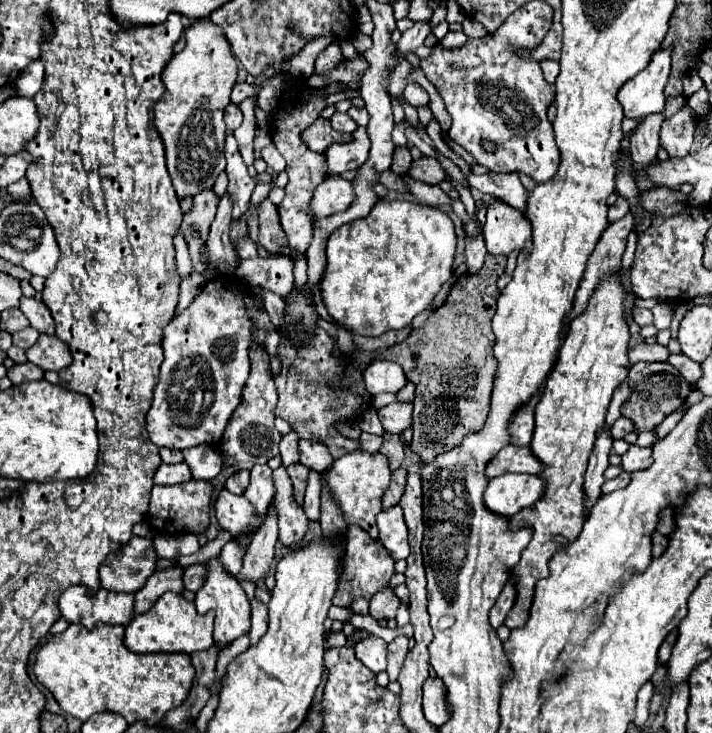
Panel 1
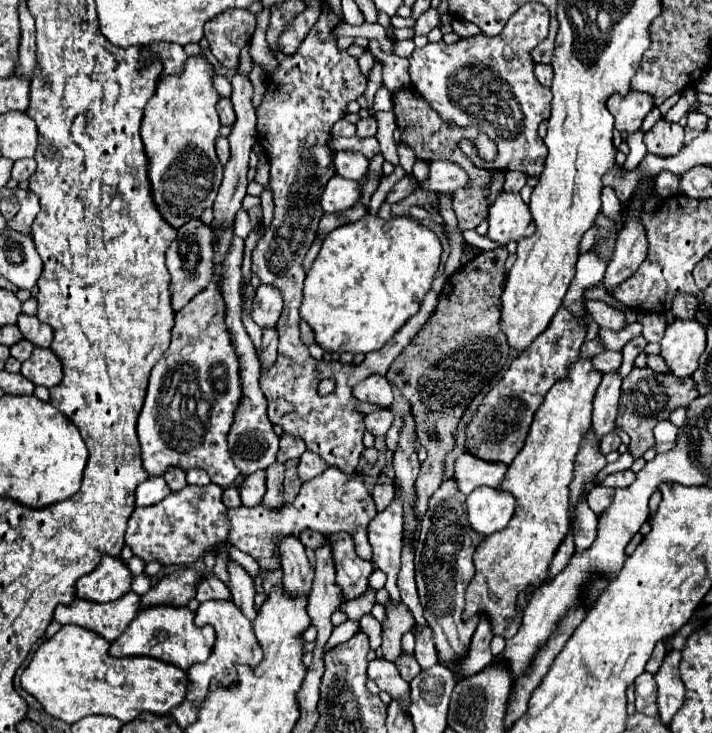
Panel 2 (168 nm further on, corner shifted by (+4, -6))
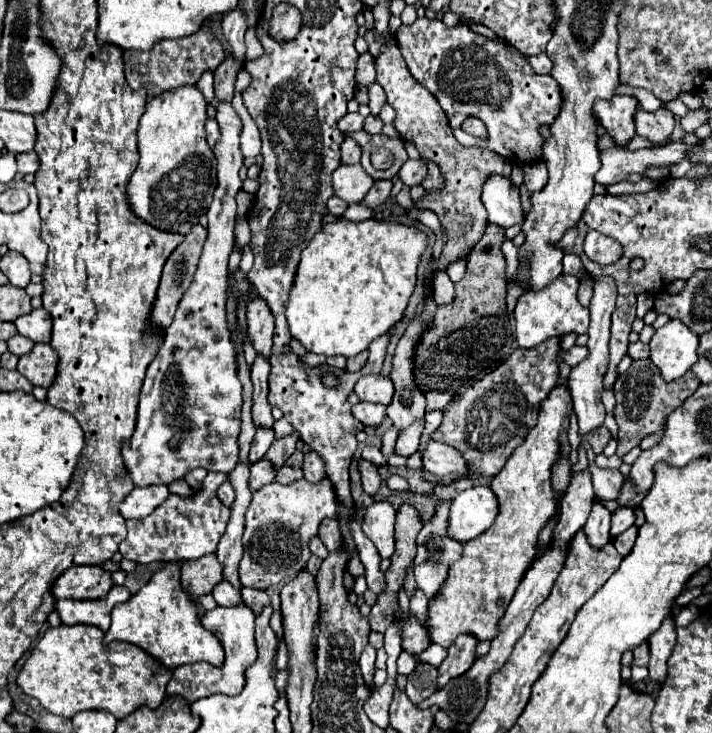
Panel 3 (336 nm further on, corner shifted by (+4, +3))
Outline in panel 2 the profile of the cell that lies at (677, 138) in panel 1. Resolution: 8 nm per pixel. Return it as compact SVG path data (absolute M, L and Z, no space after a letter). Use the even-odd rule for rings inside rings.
M660 119L646 135L644 143L650 153L658 157L672 157L684 145L684 127L680 123L668 123Z

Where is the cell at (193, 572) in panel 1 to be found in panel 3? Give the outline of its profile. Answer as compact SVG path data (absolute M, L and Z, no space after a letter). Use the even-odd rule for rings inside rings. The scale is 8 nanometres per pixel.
M220 582L214 592L212 592L214 600L220 604L220 606L238 606L242 604L242 596L240 596L240 590L234 590L230 582Z

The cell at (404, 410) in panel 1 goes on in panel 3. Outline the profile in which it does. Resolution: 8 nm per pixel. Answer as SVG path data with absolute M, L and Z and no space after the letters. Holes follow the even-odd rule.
M358 402L356 406L352 406L352 416L360 420L364 426L378 426L386 416L386 406L372 402Z

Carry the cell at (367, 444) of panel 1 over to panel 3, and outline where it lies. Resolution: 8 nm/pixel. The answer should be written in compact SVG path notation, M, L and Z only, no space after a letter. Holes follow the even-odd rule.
M366 446L366 448L362 450L362 458L370 460L370 462L372 462L376 468L380 468L380 466L386 466L386 458L382 456L380 448L376 448L376 446Z

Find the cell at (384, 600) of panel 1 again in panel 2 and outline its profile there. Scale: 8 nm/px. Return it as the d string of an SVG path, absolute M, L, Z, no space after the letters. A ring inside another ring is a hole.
M368 613L360 619L360 631L364 631L368 635L372 649L380 647L380 643L382 643L382 625L380 625L380 621L374 619L372 613Z

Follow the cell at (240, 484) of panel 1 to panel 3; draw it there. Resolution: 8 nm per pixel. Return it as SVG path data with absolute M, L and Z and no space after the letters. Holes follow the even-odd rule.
M224 482L224 484L218 488L216 496L218 496L218 500L220 500L222 504L226 504L226 506L230 506L230 504L234 502L234 490L232 490L232 486L230 486L228 482Z

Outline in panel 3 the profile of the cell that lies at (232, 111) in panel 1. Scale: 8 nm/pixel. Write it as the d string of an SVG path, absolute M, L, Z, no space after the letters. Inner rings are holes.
M230 54L216 70L214 70L214 92L216 92L216 100L232 100L234 96L234 82L238 72L244 66L238 64L238 60L234 60L234 56Z

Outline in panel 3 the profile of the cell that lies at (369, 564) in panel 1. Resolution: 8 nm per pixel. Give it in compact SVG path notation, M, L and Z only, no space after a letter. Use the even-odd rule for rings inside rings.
M326 518L326 520L322 520L322 526L320 526L320 532L318 532L318 538L324 542L324 546L326 546L328 550L338 550L338 548L342 546L338 520L334 520L334 518Z

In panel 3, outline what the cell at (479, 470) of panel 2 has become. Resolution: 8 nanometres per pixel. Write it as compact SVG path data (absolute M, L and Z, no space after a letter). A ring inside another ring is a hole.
M430 440L426 448L422 450L422 466L424 470L436 474L436 476L446 476L446 474L460 474L466 476L468 468L464 458L458 454L456 448Z

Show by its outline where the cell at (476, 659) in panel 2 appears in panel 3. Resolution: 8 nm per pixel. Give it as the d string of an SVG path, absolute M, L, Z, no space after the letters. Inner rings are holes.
M462 634L456 638L456 642L448 648L446 660L438 666L438 688L446 686L452 678L464 674L472 664L474 664L474 650L476 650L478 640L472 638L470 634Z

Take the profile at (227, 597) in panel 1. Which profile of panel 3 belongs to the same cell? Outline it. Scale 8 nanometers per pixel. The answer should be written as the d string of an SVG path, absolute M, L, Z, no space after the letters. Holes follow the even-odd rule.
M218 606L216 610L210 610L202 618L202 626L210 632L214 632L224 648L226 660L222 668L214 668L206 662L190 664L190 666L180 666L172 672L172 678L166 686L166 694L180 694L188 702L194 702L198 698L210 696L210 694L240 694L244 688L244 672L246 668L256 660L256 640L254 640L254 614L248 606L232 606L232 608L222 608Z

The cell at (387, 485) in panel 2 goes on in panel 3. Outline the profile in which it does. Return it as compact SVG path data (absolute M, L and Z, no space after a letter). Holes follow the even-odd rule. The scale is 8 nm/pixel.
M360 460L358 464L358 470L360 470L360 478L362 478L362 490L370 496L374 496L382 482L380 482L380 474L378 474L378 468L374 464L370 464L368 460Z

